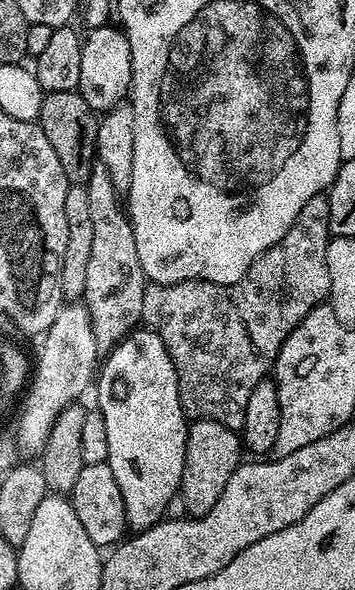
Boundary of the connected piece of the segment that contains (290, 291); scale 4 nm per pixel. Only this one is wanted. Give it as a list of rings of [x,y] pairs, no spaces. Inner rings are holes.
[[[322,194],[308,201],[305,209],[297,213],[297,221],[293,221],[289,233],[285,233],[277,245],[261,253],[241,281],[233,285],[206,283],[203,279],[173,285],[148,282],[145,301],[141,301],[142,322],[165,341],[165,349],[177,369],[181,405],[188,420],[208,419],[232,429],[242,428],[249,396],[258,383],[268,378],[281,345],[292,329],[330,296],[327,245],[332,238],[329,201],[326,194]]]

